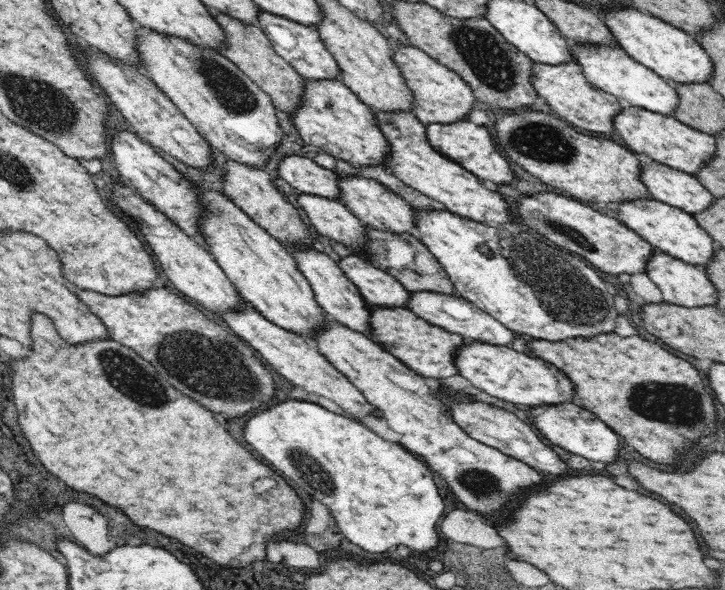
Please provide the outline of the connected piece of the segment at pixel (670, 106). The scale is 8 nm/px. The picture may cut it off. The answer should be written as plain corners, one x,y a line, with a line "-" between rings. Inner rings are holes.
568,42
571,45
573,60
582,67
586,80
604,92
618,98
624,105
640,107
661,115
674,116
679,98
678,93
664,78
651,68
634,60
622,47
610,45
582,45

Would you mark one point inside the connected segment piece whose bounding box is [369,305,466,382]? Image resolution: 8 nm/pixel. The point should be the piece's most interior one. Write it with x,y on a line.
429,350

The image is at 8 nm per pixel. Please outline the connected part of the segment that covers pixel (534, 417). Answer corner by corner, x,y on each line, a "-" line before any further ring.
573,402
532,407
528,420
553,445
556,444
556,446
564,448
568,452
583,456
594,462
609,464
612,460
616,460
620,444
624,443
624,440
619,438
616,432
609,426
606,426
598,416

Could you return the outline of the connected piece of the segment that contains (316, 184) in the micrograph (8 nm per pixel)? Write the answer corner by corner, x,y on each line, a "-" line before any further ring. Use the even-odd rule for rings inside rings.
298,155
284,156
278,162
278,174
290,186
304,194
337,200
340,196
340,176

